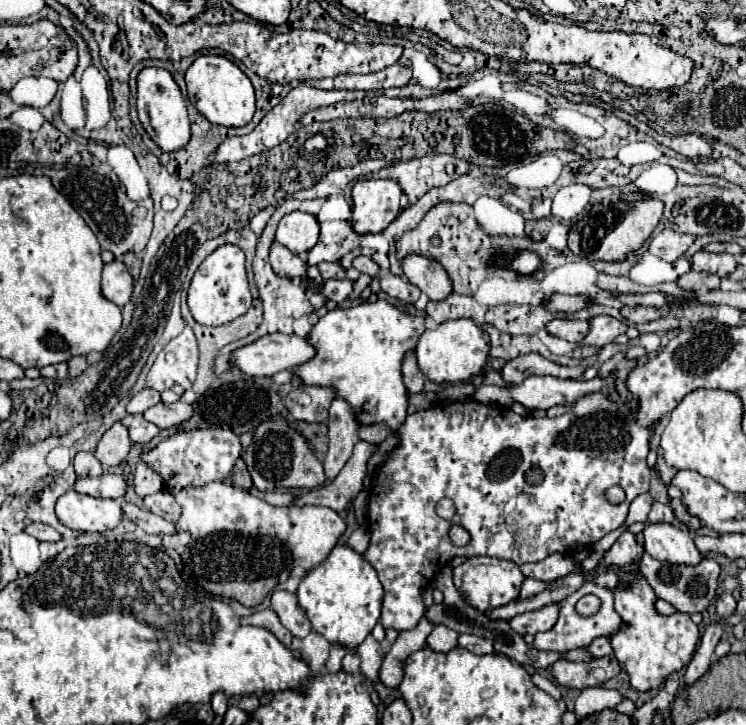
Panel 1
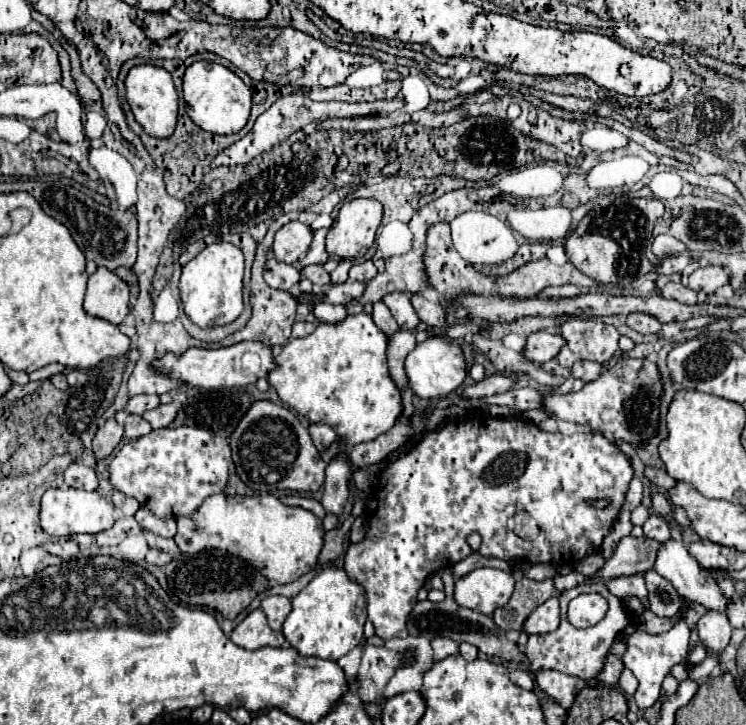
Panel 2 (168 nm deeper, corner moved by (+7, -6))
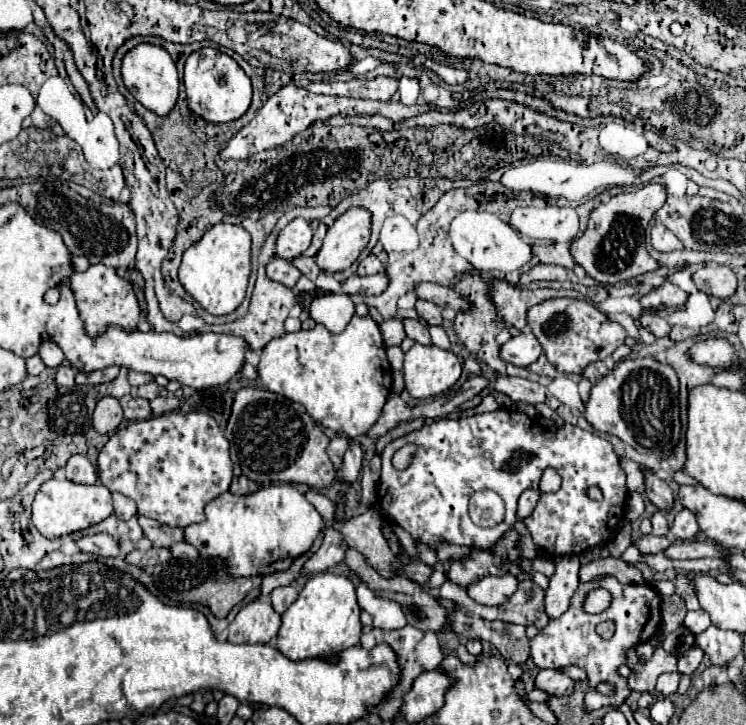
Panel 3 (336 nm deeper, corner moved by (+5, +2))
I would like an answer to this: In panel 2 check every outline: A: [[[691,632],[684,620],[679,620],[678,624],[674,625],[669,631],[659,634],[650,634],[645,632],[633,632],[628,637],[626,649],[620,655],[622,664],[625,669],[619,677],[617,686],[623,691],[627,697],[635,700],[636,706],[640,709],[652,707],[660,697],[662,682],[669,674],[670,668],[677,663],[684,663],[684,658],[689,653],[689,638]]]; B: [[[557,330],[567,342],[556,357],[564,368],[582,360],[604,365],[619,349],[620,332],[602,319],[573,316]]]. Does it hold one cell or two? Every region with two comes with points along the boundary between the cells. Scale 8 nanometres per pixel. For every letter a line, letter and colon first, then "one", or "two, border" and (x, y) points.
A: two, border (625, 669), (627, 668), (637, 681), (637, 686), (631, 697)
B: one

